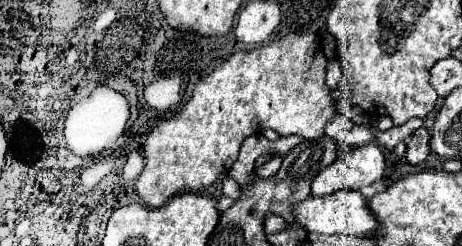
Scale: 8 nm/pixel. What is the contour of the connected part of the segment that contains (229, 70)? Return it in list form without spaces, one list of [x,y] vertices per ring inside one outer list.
[[[287,33],[285,37],[251,49],[237,51],[205,79],[201,79],[191,93],[185,109],[169,121],[157,125],[143,145],[145,169],[137,179],[137,193],[149,207],[163,207],[177,193],[191,193],[207,189],[219,175],[227,173],[237,159],[239,147],[245,137],[257,135],[263,129],[273,129],[279,135],[299,135],[303,139],[321,137],[325,123],[329,123],[337,111],[335,101],[325,85],[327,59],[321,49],[321,37],[317,33]]]

